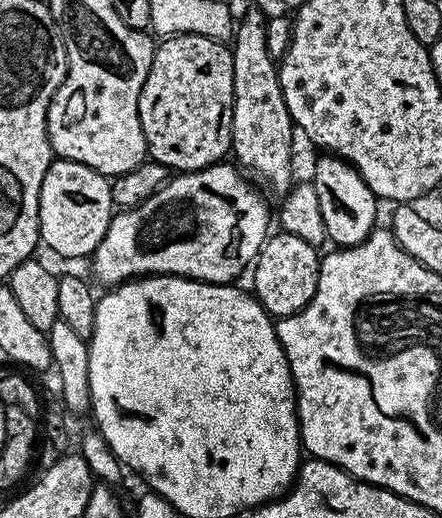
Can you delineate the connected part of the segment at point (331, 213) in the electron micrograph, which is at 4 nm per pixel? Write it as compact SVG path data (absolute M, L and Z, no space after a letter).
M321 155L313 170L311 183L318 190L318 202L322 209L322 226L326 226L326 237L333 245L349 248L362 243L373 228L377 227L376 204L378 198L366 186L366 182L358 174L358 170L347 164L340 156Z

